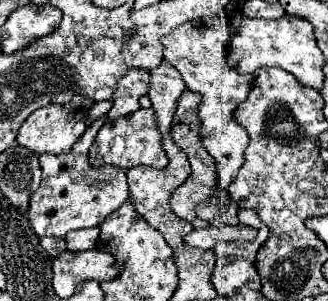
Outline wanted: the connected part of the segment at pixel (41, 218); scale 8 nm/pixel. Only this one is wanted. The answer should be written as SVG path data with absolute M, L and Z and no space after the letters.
M106 116L90 122L84 136L70 148L68 154L38 156L40 168L42 168L42 182L40 182L40 188L32 194L32 200L28 204L28 218L38 236L62 238L70 230L98 226L110 212L114 212L128 200L126 172L120 172L120 168L112 168L112 164L94 168L88 160L88 148L94 142L96 132L104 122L106 122Z

